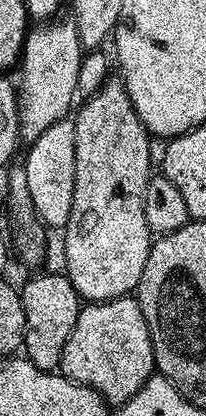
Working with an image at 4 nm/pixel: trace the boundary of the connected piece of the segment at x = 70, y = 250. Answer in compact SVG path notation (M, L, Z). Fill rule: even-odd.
M109 79L96 93L87 98L84 106L74 113L76 122L76 170L74 171L74 207L70 207L70 219L62 230L64 236L64 265L70 283L85 302L112 301L115 297L129 296L140 284L142 267L152 250L154 234L146 223L146 211L142 199L146 195L146 183L153 176L150 163L150 136L138 119L130 103L130 95L124 82Z

